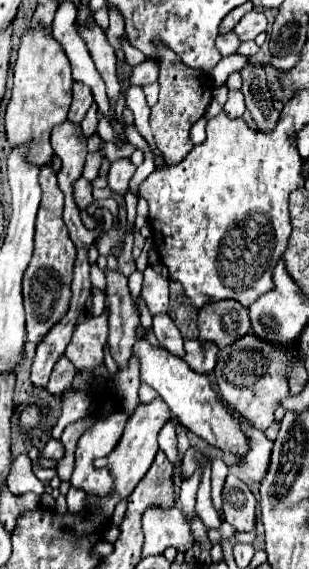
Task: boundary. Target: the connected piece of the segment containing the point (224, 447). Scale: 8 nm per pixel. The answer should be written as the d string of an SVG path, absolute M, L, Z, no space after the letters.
M136 340L134 352L140 358L140 378L150 384L162 400L168 404L178 422L206 440L208 444L220 448L222 452L230 452L234 456L244 456L248 452L246 434L240 428L240 422L230 414L230 410L220 402L218 392L214 390L210 378L206 374L196 374L182 358L172 356L164 348L154 348L148 340Z

